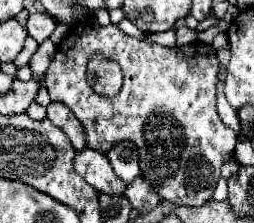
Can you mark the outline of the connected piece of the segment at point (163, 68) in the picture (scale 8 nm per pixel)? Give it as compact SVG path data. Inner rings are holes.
M81 21L57 45L57 53L53 57L53 63L49 65L45 85L51 101L65 103L81 121L81 125L85 127L85 143L89 149L105 153L113 147L113 143L133 141L139 151L141 175L155 187L161 199L177 205L199 207L201 203L207 203L213 197L215 185L221 177L221 165L233 157L237 143L237 133L223 125L217 113L217 73L217 53L211 45L205 45L201 41L167 49L155 43L129 37L117 25L101 27L89 21ZM91 53L101 53L117 61L125 73L123 89L113 99L95 95L95 91L85 81L85 69L91 59Z

